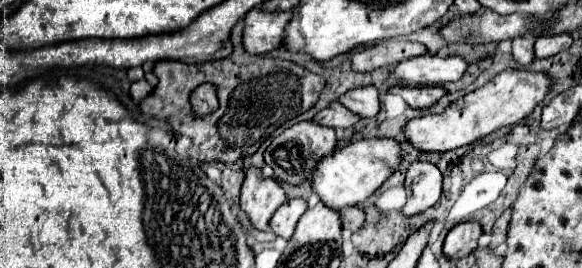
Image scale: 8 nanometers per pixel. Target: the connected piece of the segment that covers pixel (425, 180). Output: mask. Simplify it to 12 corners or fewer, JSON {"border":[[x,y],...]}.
{"border":[[432,163],[406,171],[404,217],[424,213],[442,193],[442,175]]}

